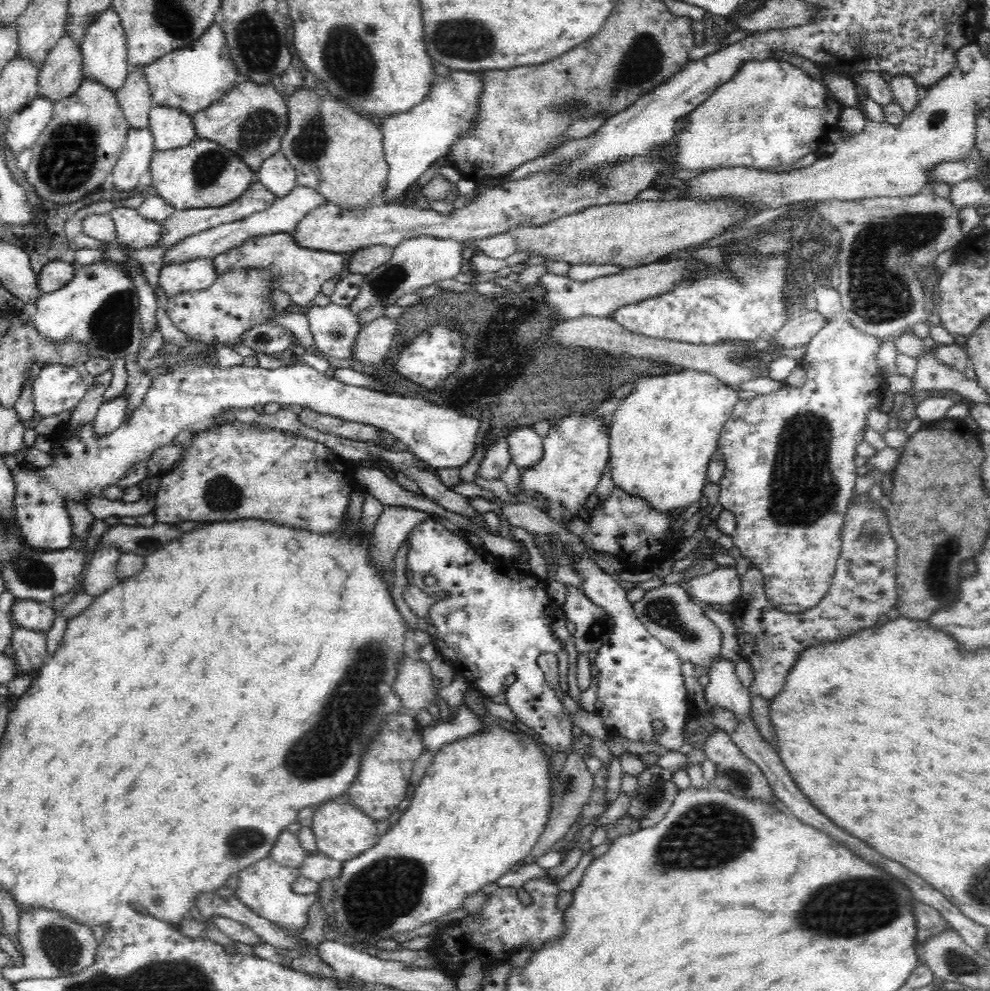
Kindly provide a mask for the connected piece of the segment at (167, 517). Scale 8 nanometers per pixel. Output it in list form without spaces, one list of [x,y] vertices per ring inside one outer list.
[[[208,418],[206,424],[198,425],[194,432],[182,436],[180,441],[176,441],[173,450],[175,452],[184,452],[184,458],[180,462],[176,462],[176,466],[166,474],[171,482],[169,484],[160,484],[160,492],[156,494],[158,504],[152,498],[152,518],[156,519],[155,522],[164,524],[196,520],[196,518],[270,518],[272,522],[284,522],[286,526],[304,527],[304,529],[312,530],[314,533],[327,533],[328,530],[333,529],[341,521],[348,506],[350,494],[357,484],[353,463],[341,458],[340,454],[335,454],[328,446],[321,444],[321,442],[309,440],[304,436],[300,436],[300,434],[272,430],[270,426],[263,426],[258,422],[244,422],[244,418]]]

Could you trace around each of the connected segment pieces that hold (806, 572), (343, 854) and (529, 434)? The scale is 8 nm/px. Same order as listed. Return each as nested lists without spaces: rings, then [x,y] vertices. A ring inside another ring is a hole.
[[[841,317],[829,320],[828,324],[825,324],[810,339],[806,354],[800,361],[807,376],[803,385],[794,387],[783,384],[779,390],[771,393],[757,395],[753,399],[739,400],[735,404],[731,418],[725,423],[723,432],[720,434],[718,451],[724,455],[725,471],[719,483],[721,491],[719,503],[723,509],[734,513],[734,517],[736,517],[736,530],[730,534],[732,542],[740,549],[742,557],[746,557],[751,566],[758,568],[762,573],[768,605],[772,605],[772,608],[781,610],[781,612],[796,615],[804,610],[812,609],[828,592],[836,572],[836,563],[841,552],[840,530],[849,505],[849,498],[852,498],[852,494],[854,494],[856,477],[859,476],[856,463],[854,463],[855,456],[857,456],[856,448],[859,442],[864,440],[864,432],[868,428],[868,412],[876,408],[879,398],[887,391],[887,378],[880,373],[880,368],[876,363],[876,354],[878,354],[881,344],[882,339],[858,330]]]
[[[333,800],[321,803],[315,810],[311,826],[317,840],[317,850],[333,860],[346,862],[375,846],[378,838],[376,821],[368,818],[360,809],[351,804],[339,804]]]
[[[520,426],[507,438],[511,462],[521,469],[532,468],[543,458],[543,438],[532,427]]]

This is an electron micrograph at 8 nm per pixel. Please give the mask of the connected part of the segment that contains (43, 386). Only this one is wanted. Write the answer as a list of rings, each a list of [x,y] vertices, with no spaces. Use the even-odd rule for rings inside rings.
[[[72,365],[44,366],[32,382],[32,387],[35,409],[42,418],[72,410],[85,390],[78,370]]]

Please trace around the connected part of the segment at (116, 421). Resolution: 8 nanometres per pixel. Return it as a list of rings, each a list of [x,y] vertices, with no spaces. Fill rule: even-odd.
[[[125,390],[115,399],[102,403],[94,420],[96,437],[112,435],[118,431],[126,420],[127,406]]]

